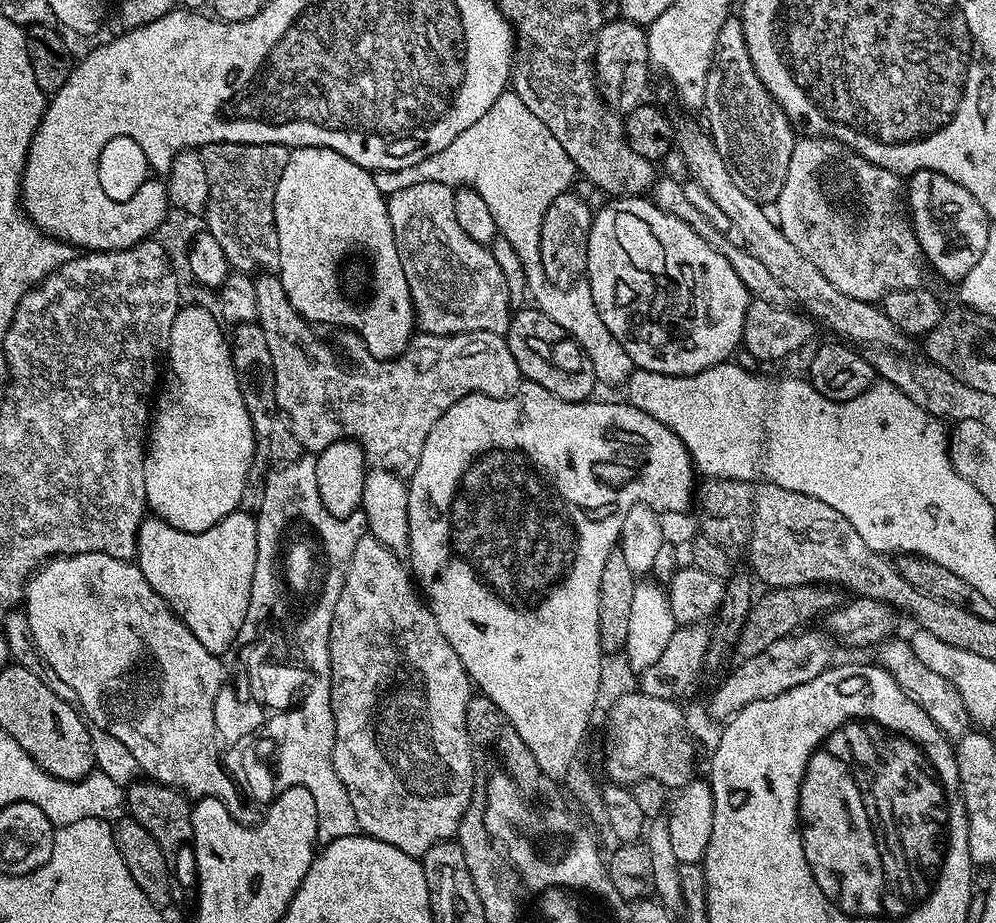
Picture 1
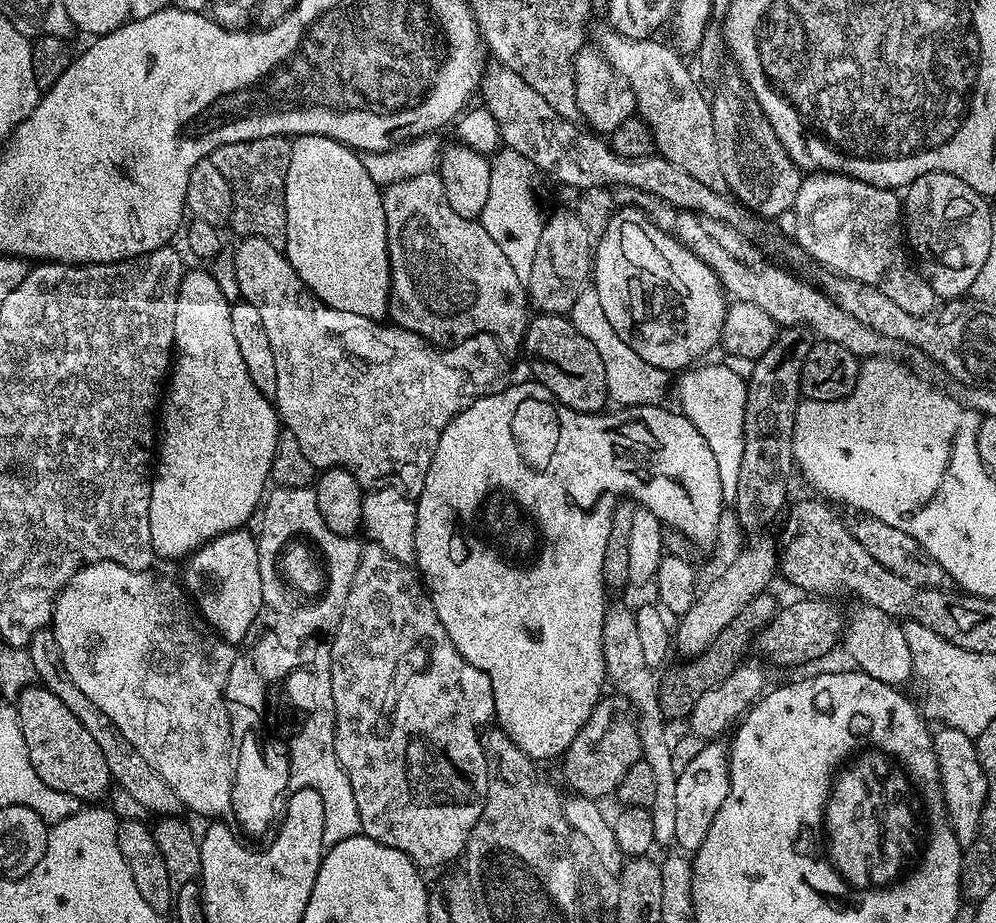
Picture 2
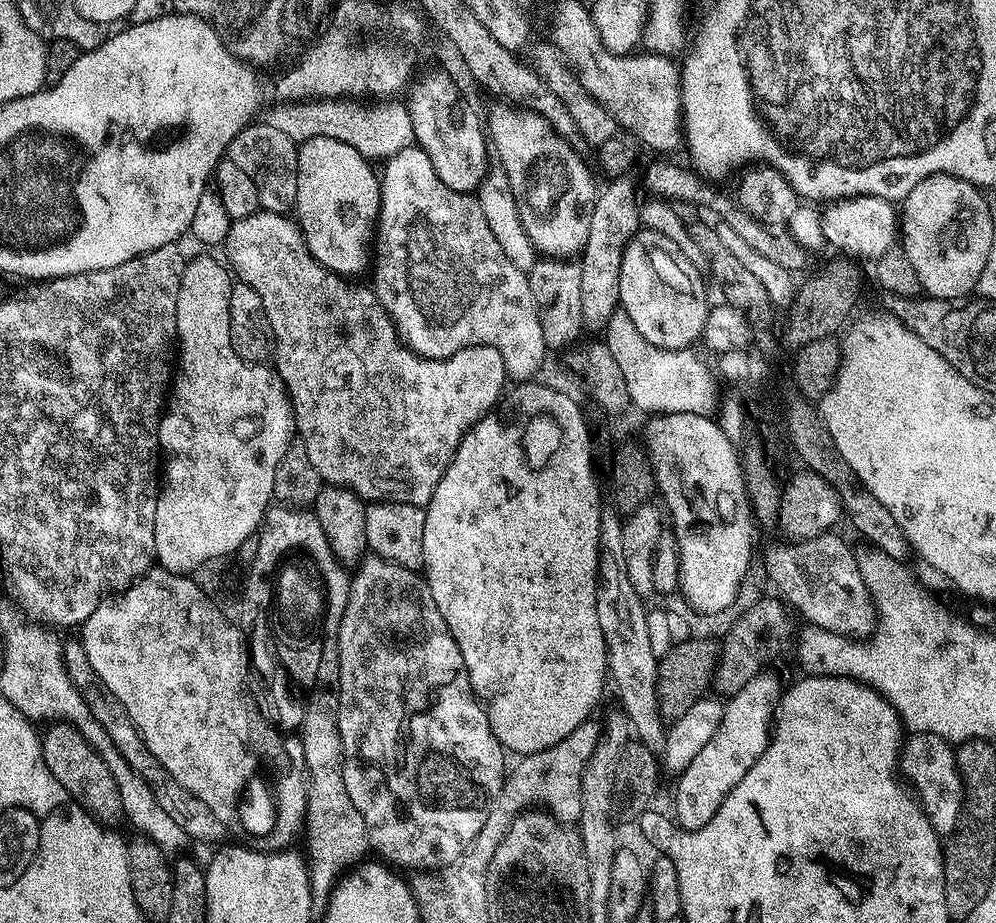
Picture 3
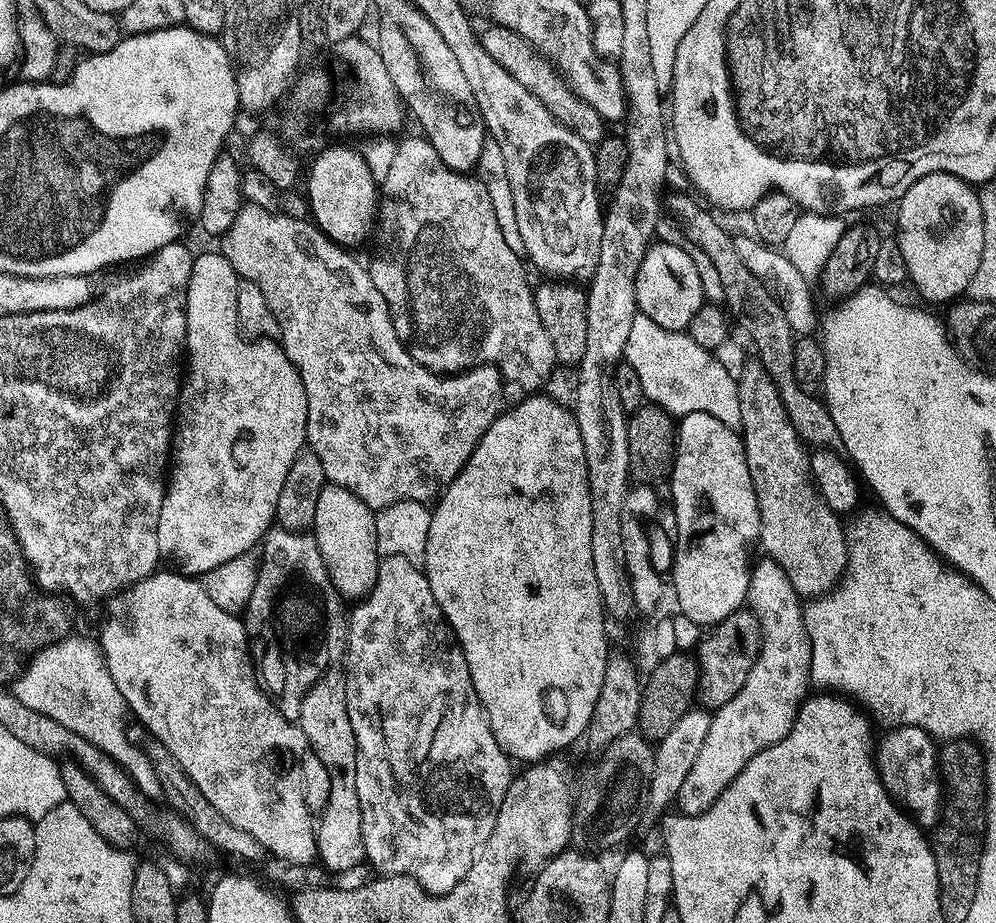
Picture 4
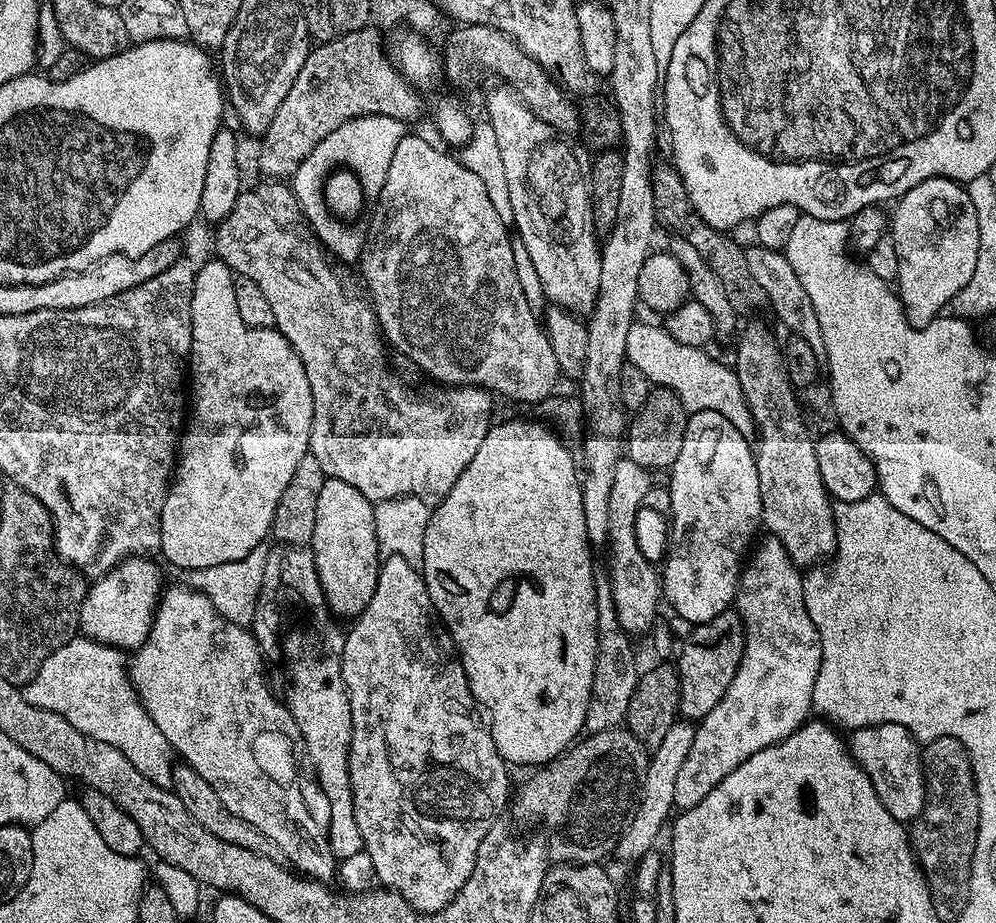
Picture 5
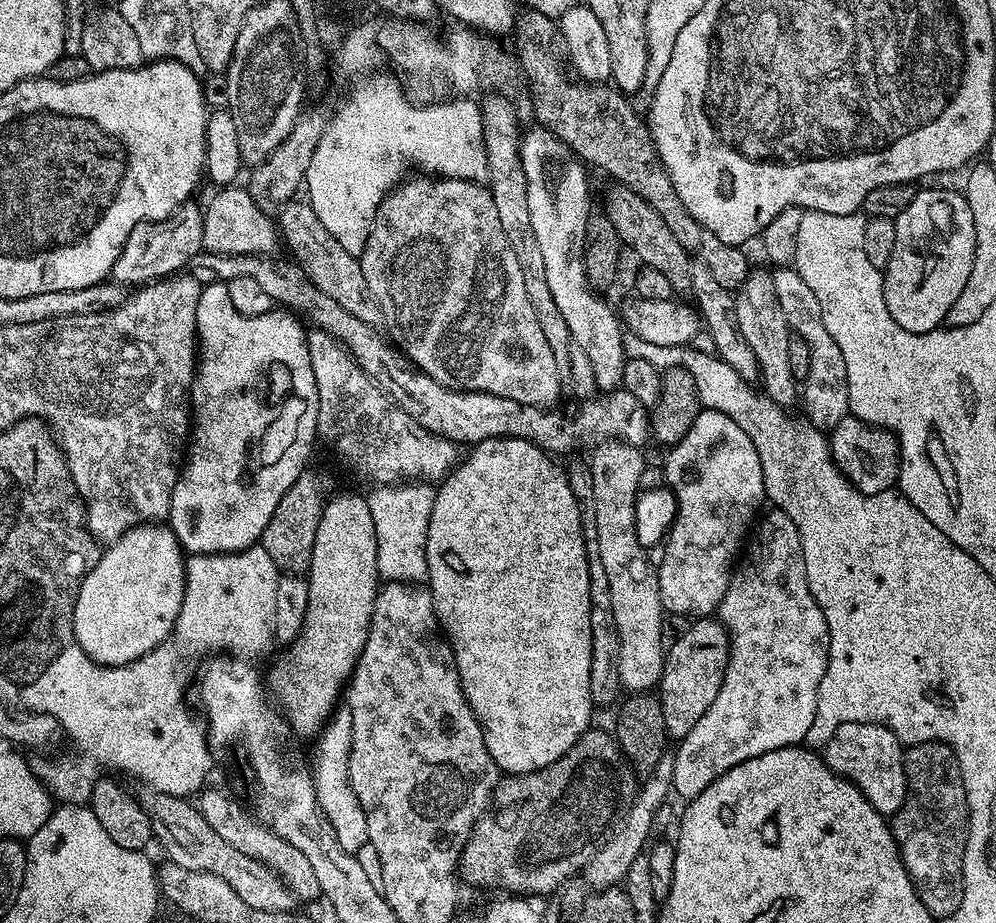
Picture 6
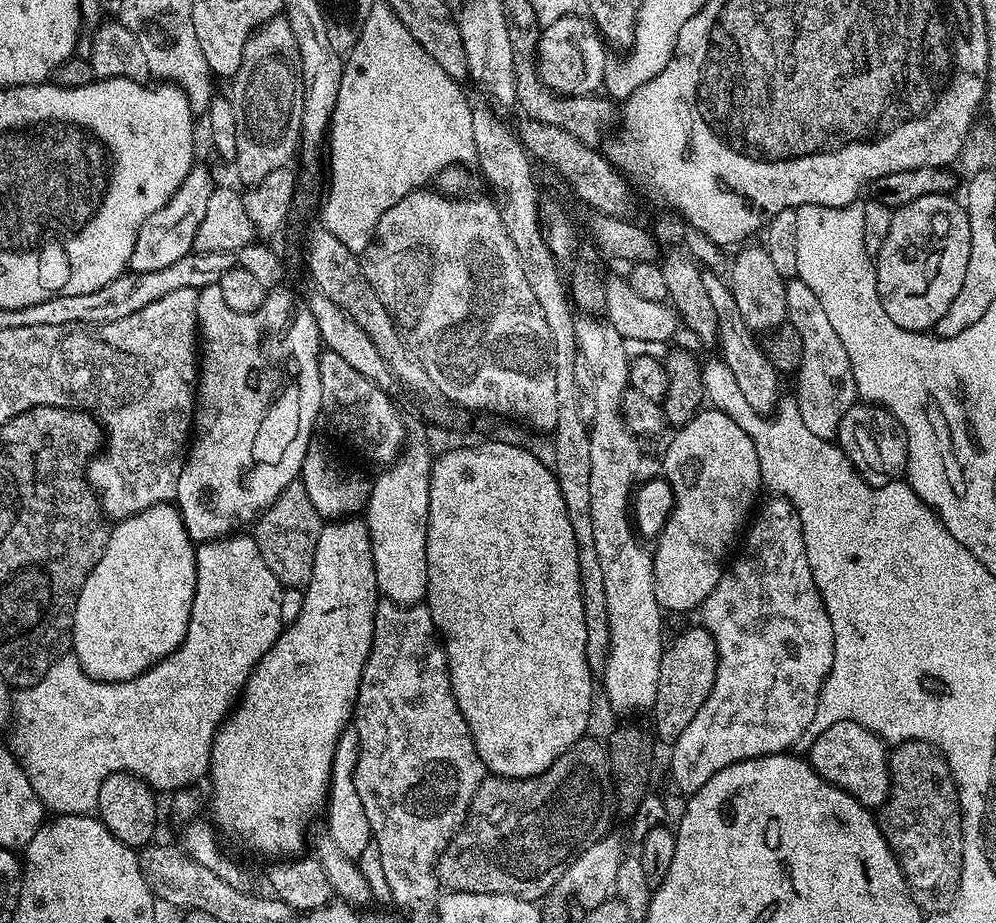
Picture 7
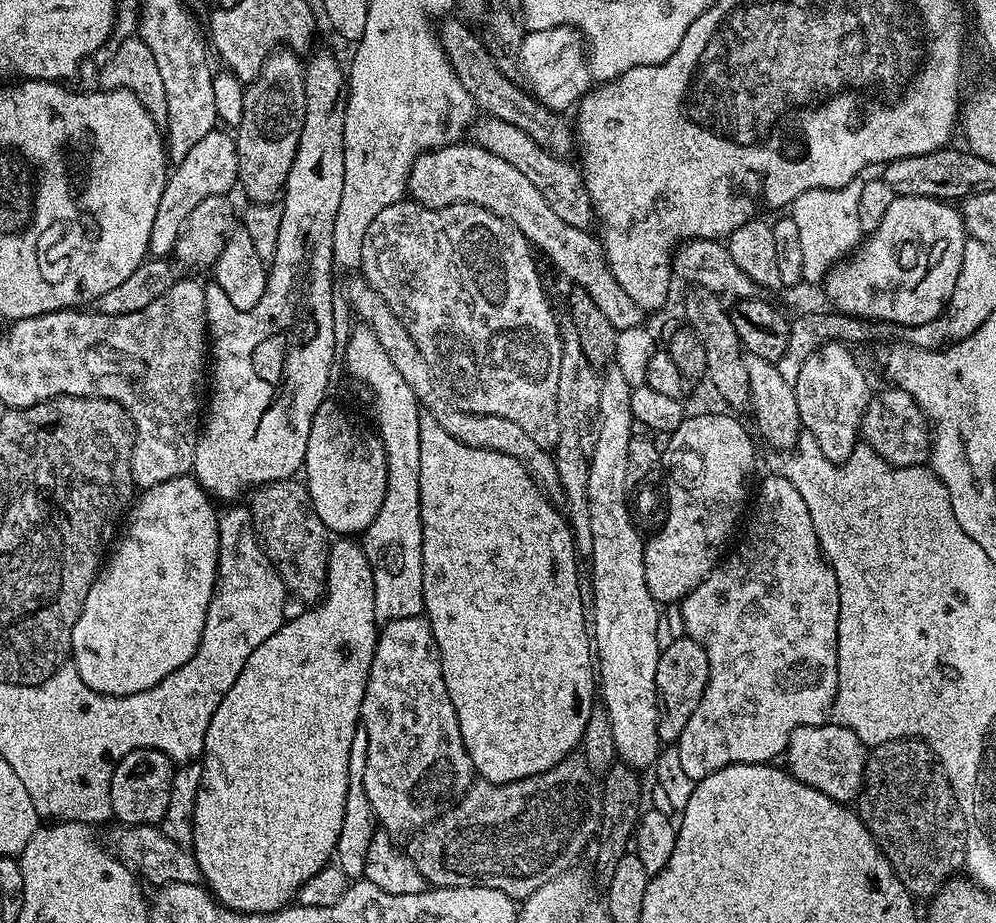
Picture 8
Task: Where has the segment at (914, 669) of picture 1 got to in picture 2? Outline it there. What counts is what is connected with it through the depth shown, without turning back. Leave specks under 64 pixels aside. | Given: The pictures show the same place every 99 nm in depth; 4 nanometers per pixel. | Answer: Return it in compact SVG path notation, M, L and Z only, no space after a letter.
M866 603L859 605L853 616L849 615L842 637L842 648L848 651L848 656L853 660L859 671L870 674L870 678L876 680L877 685L904 684L913 679L912 659L910 658L910 646L906 646L906 634L901 621L895 616L886 614L874 606Z

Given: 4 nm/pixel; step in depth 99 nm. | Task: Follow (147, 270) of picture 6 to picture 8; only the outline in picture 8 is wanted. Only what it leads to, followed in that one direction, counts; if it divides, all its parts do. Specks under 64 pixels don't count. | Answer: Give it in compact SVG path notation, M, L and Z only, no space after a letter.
M218 128L212 129L210 134L206 134L205 138L202 138L202 140L199 141L197 143L197 145L195 145L193 147L193 149L191 149L189 151L188 154L186 154L185 158L183 158L183 160L180 164L175 165L175 167L173 167L171 169L171 171L169 171L168 181L166 182L166 186L162 190L162 198L158 202L158 214L154 214L154 226L150 230L150 242L148 243L148 250L149 250L149 253L151 253L151 255L153 257L168 258L173 255L174 249L176 247L176 243L178 242L178 234L182 230L182 226L186 222L186 218L190 218L190 212L192 210L194 210L194 206L199 206L201 202L206 202L206 198L208 196L223 196L225 194L231 193L230 190L232 187L234 189L237 187L237 184L238 184L238 158L237 158L237 148L236 148L235 137L231 133L228 133L227 131L224 131L225 133L220 132L220 131L224 131L224 130L221 130Z

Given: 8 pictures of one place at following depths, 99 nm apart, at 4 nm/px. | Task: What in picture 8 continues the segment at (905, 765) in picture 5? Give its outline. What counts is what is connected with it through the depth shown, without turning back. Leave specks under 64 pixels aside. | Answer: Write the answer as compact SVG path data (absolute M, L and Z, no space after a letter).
M831 722L794 728L788 736L787 771L798 782L806 782L806 786L814 786L814 790L822 790L822 794L841 802L852 802L859 797L864 786L865 759L866 746L858 734Z

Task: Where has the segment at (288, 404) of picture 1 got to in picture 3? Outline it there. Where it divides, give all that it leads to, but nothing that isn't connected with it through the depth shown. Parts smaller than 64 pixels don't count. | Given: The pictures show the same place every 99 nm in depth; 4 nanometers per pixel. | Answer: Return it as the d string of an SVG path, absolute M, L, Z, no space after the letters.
M257 210L250 212L248 217L241 220L233 220L222 248L223 251L228 251L229 261L227 260L227 263L230 265L235 279L241 284L250 286L250 290L254 290L254 294L258 294L258 298L262 298L262 306L266 310L266 318L270 322L274 341L274 371L283 382L284 389L287 390L288 398L292 403L295 435L306 446L306 454L310 457L310 463L314 465L314 470L318 470L321 481L328 486L350 488L358 493L360 499L365 502L389 500L399 504L413 504L419 508L427 506L438 482L442 482L442 474L446 474L446 470L469 428L473 428L487 412L491 412L493 408L497 407L505 395L506 373L502 354L498 354L498 350L494 350L494 346L470 346L466 350L458 350L458 354L445 360L425 360L424 357L413 352L407 344L401 341L400 333L396 331L396 325L392 323L392 319L380 305L375 291L368 290L366 292L350 288L345 279L329 272L313 259L295 219L289 218L287 215Z

